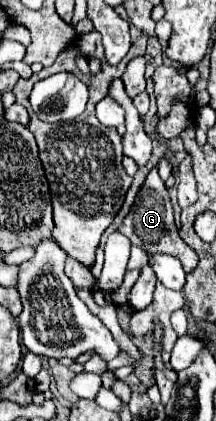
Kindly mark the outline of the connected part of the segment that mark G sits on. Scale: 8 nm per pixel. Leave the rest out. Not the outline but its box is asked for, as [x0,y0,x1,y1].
[119,168,199,272]

